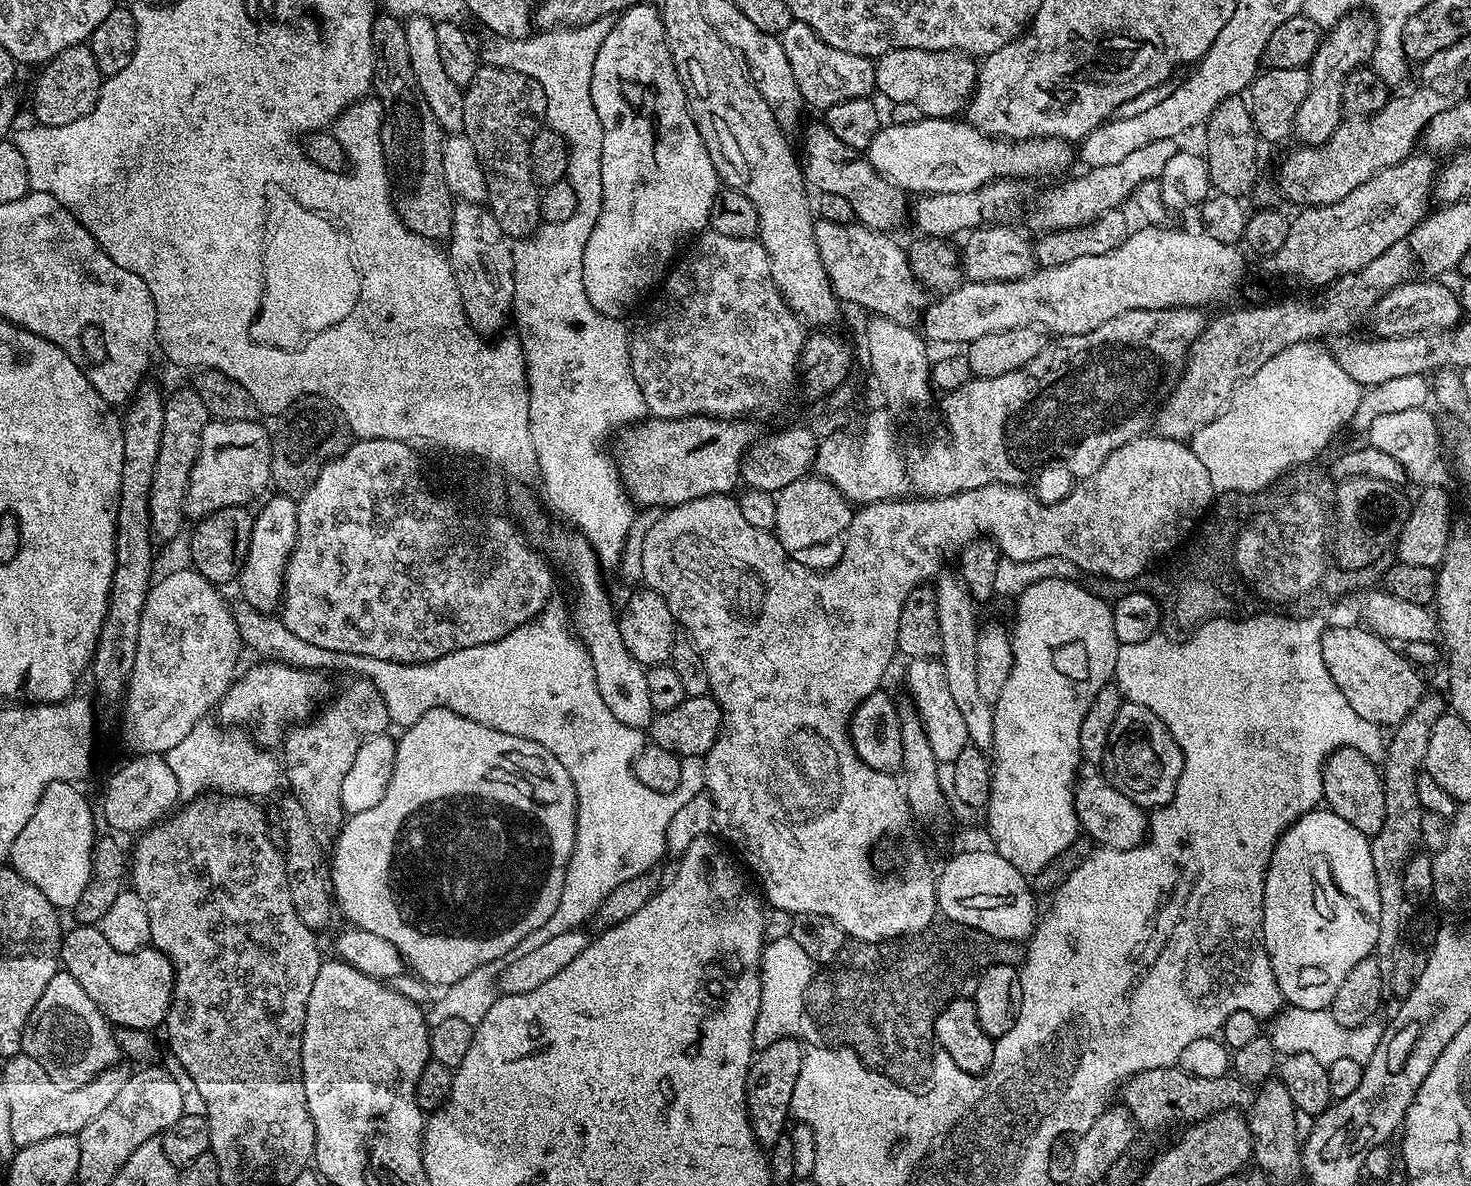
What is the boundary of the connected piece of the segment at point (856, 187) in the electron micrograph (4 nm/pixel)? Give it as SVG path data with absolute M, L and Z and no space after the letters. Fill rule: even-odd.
M823 122L810 125L804 132L804 156L802 152L805 181L811 187L813 184L817 193L833 192L841 198L847 198L850 206L854 206L856 220L867 228L873 228L875 232L891 233L892 228L906 220L906 213L910 208L910 200L904 189L878 175L867 159L844 160L841 164L836 164L836 151L838 145L832 131Z

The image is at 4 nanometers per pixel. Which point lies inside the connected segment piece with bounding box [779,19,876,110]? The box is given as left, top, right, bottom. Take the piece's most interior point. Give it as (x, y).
(825, 76)

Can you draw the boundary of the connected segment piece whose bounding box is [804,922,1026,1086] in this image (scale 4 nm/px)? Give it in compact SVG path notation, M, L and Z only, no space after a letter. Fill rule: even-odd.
M936 922L933 923L931 928L917 932L915 936L897 938L891 942L881 942L878 944L852 942L840 951L840 955L835 963L825 967L823 970L817 971L815 975L813 975L812 981L810 981L804 989L804 1006L807 1015L812 1015L812 1020L818 1027L825 1028L825 1030L836 1039L833 1041L835 1041L837 1045L849 1048L851 1052L858 1054L858 1058L866 1067L873 1068L876 1072L881 1072L883 1076L890 1078L893 1082L901 1086L916 1086L916 1083L918 1083L919 1080L921 1083L921 1080L927 1075L930 1061L934 1055L938 1014L942 1014L942 1010L951 1000L957 999L960 984L964 979L967 976L976 976L977 973L985 968L989 968L992 964L1019 966L1024 962L1025 951L1025 945L1021 943L1021 941L994 938L982 930L974 930L973 928L966 927L965 924L955 922Z

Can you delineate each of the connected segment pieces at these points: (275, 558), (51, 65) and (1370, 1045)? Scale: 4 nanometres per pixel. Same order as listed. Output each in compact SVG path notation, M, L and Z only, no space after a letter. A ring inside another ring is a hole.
M288 494L275 495L269 495L259 505L259 507L261 506L260 513L258 511L255 513L248 557L238 577L242 600L249 603L257 612L265 614L275 613L280 607L284 587L284 571L288 565L288 556L296 545L297 501Z
M87 43L75 44L66 50L62 50L47 64L39 69L40 77L32 88L32 112L37 125L46 127L64 126L66 123L74 122L91 114L95 104L100 100L100 86L102 77L98 70L98 62L94 62L94 54Z
M1285 1006L1271 1017L1266 1028L1266 1035L1274 1042L1276 1051L1281 1057L1290 1054L1311 1054L1313 1058L1318 1058L1318 1062L1330 1065L1338 1062L1338 1058L1354 1058L1367 1062L1378 1046L1381 1031L1381 1025L1376 1025L1376 1022L1369 1022L1357 1028L1338 1026L1338 1022L1334 1022L1328 1008L1302 1010Z

